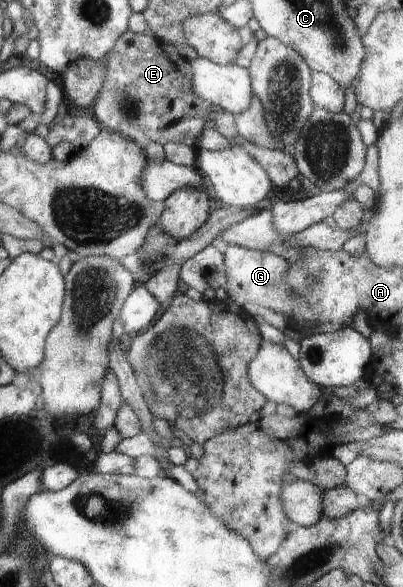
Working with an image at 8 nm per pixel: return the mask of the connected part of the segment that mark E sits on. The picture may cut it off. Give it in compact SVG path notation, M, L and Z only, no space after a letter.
M127 30L115 42L104 61L107 64L105 82L93 100L95 120L102 128L133 140L144 151L151 142L161 145L171 142L196 148L204 124L214 108L209 102L203 102L193 88L189 88L189 61L177 54L173 45Z

